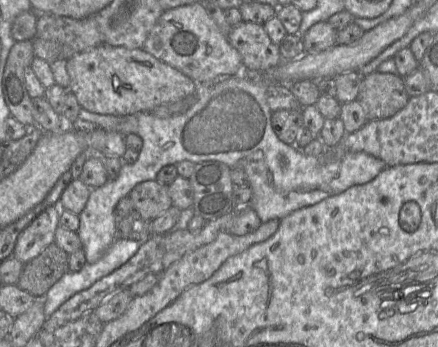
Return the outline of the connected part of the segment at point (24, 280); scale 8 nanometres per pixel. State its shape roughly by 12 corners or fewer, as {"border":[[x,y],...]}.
{"border":[[55,243],[24,264],[17,286],[36,299],[69,272]]}

